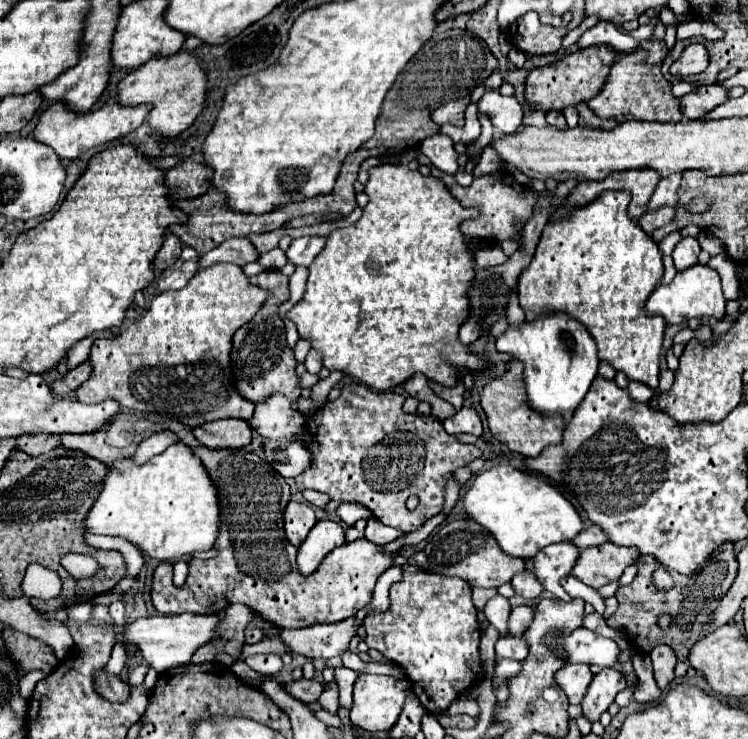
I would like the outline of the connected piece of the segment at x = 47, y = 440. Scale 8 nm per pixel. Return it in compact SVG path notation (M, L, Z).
M36 433L36 435L28 435L28 437L18 437L14 449L24 451L28 455L42 455L42 453L48 453L54 447L58 447L58 443L60 443L58 437Z

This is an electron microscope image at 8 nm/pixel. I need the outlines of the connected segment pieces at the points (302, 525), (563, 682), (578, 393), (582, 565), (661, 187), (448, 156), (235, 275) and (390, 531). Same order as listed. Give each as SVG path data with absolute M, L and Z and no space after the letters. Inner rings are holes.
M290 501L284 513L284 531L288 541L294 547L300 547L304 537L310 533L310 529L316 525L316 515L314 509L306 503L296 503Z
M568 663L564 665L564 669L556 673L556 683L568 695L572 705L580 705L590 681L592 681L592 671L588 669L588 665L580 663Z
M546 315L530 323L526 321L520 327L508 327L506 333L496 339L496 349L512 355L524 365L528 405L544 417L562 415L570 419L596 379L600 363L594 339L584 325L568 315Z
M610 541L596 545L596 547L586 547L572 573L586 585L598 589L602 585L608 585L612 581L618 581L626 567L634 565L640 557L638 549L632 547L618 547Z
M672 173L670 177L660 179L660 183L656 185L654 195L648 201L648 209L646 211L658 211L660 207L676 207L678 205L678 189L680 189L680 181L682 181L682 173Z
M436 133L436 135L428 137L424 143L420 143L420 149L432 161L432 165L438 167L440 171L450 173L450 175L454 175L458 171L456 149L454 149L454 143L448 135Z
M216 263L206 269L200 269L184 289L158 293L148 313L142 319L130 323L128 329L118 333L114 339L94 341L88 357L92 365L92 375L74 391L76 399L80 399L82 403L100 403L110 397L130 411L160 415L166 425L180 423L188 427L198 427L206 421L226 417L250 421L254 405L242 399L232 385L230 347L234 331L254 317L254 313L268 299L268 295L270 293L266 289L250 285L248 277L238 265Z
M370 517L364 535L366 535L368 541L372 541L376 545L384 545L384 543L390 543L390 541L398 539L402 535L402 531L396 529L396 527L388 527L388 525L380 523L376 517Z

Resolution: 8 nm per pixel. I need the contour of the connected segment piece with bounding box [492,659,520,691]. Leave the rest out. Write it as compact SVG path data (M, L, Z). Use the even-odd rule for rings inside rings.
M502 659L496 662L496 679L492 681L492 689L496 691L496 687L502 683L502 679L514 675L520 671L520 662L511 659Z

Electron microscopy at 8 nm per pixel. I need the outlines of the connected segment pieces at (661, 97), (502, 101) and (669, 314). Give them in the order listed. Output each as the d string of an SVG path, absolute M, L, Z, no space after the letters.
M642 41L636 53L626 55L610 67L606 83L602 91L592 97L586 105L602 119L616 117L620 123L624 121L658 121L658 123L678 123L682 119L678 99L672 95L672 85L664 79L660 67L666 57L664 41Z
M486 89L478 101L478 113L488 115L492 125L502 133L516 133L522 125L522 105L514 97L504 97L494 89Z
M694 265L692 269L676 273L672 283L658 285L646 301L648 315L662 315L668 325L686 323L692 317L724 317L726 299L720 289L720 275L708 265Z

